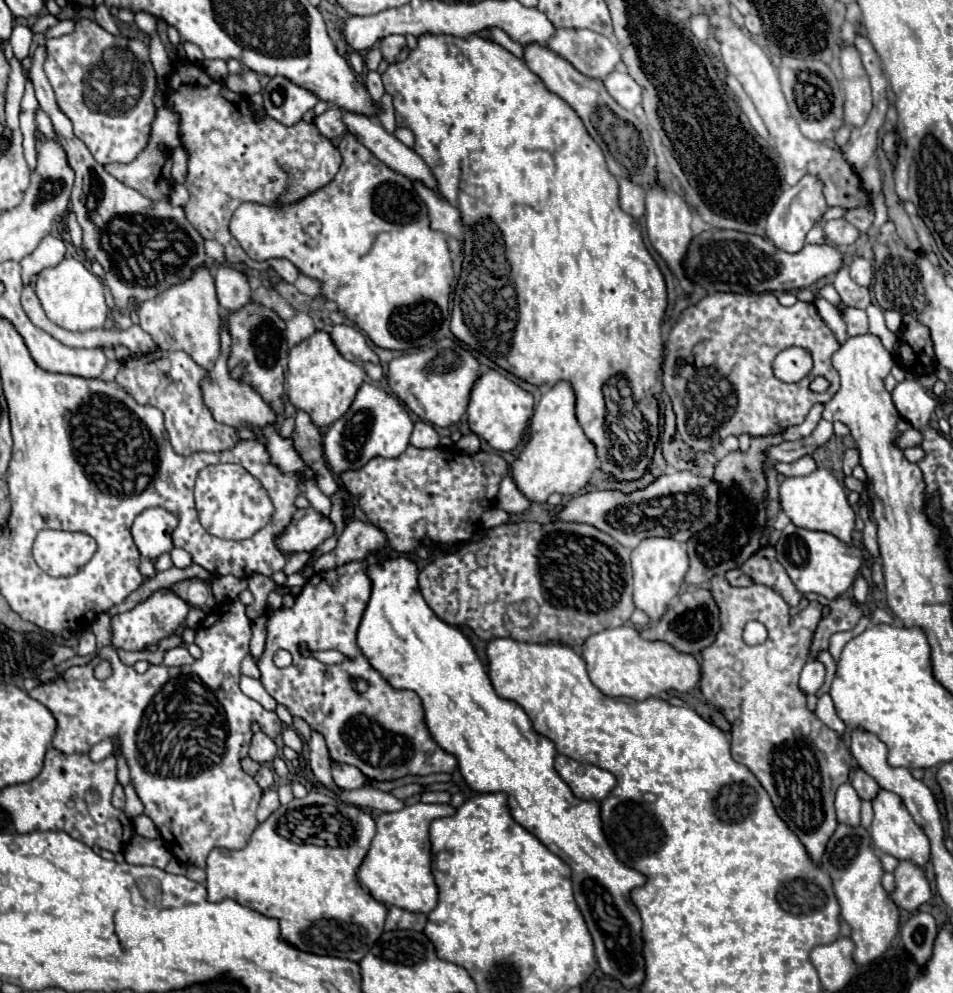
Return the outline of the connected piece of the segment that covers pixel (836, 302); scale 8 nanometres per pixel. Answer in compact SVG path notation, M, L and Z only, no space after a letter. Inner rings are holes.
M824 285L822 289L820 289L820 293L818 293L818 297L824 297L826 301L830 301L838 311L842 311L844 307L848 307L846 303L842 303L840 299L838 299L838 293L836 293L836 289L832 287L832 285Z

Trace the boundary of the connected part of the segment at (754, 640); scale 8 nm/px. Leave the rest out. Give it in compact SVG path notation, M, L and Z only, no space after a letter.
M748 621L746 627L744 627L744 643L748 645L758 645L766 639L766 627L758 621Z

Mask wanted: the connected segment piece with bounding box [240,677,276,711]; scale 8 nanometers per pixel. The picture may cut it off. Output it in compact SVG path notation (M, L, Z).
M242 677L242 681L240 681L240 689L242 689L248 697L256 699L262 707L266 707L266 709L270 709L270 711L274 711L274 709L276 709L276 701L266 693L264 685L262 685L258 679Z

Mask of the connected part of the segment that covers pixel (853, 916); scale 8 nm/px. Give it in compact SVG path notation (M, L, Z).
M838 825L834 835L828 841L828 847L822 855L822 869L834 881L834 893L840 903L842 919L852 927L854 941L854 961L858 965L878 959L898 933L900 911L890 899L888 891L882 887L882 861L870 847L870 831L862 825Z

